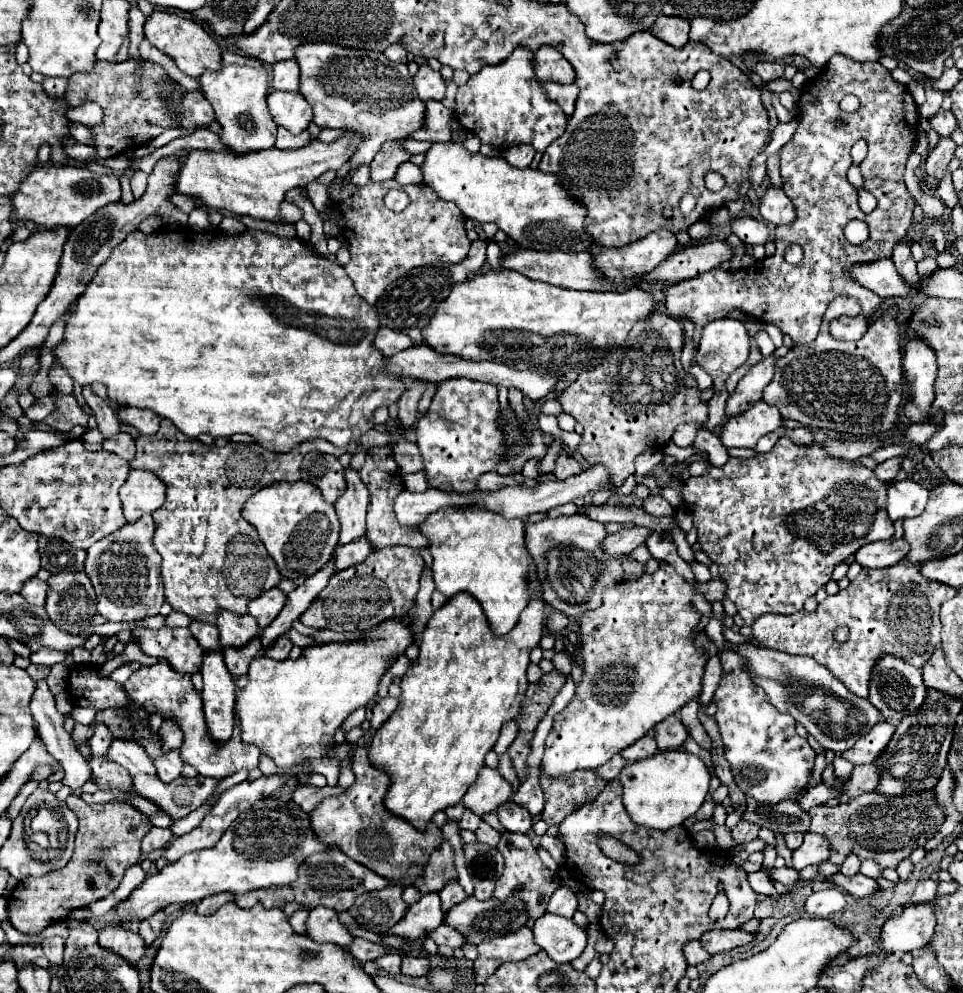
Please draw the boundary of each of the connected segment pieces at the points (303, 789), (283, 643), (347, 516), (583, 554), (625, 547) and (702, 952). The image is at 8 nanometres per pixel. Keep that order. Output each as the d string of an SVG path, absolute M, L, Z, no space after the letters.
M300 785L292 793L292 801L296 805L300 805L300 809L304 809L306 813L310 813L322 799L332 797L332 795L340 795L340 793L344 793L344 789L338 787L338 785L336 787L322 787L322 789L308 787L308 785Z
M284 635L284 637L280 637L270 649L266 649L264 655L268 655L270 659L276 659L276 661L284 661L284 659L288 657L288 653L292 651L292 647L294 647L292 641Z
M346 469L346 481L348 489L344 495L336 501L336 513L340 519L340 541L338 545L352 543L366 535L366 507L368 507L368 489L360 481L358 471Z
M562 515L556 519L546 517L538 523L526 521L526 549L536 565L536 575L542 585L542 599L552 609L558 609L564 615L576 619L576 615L580 617L602 603L600 597L606 587L622 581L622 557L614 561L600 549L600 543L606 535L608 531L604 529L604 525L588 519L586 515Z
M626 527L626 529L620 529L618 533L610 533L604 539L604 551L612 557L626 555L632 549L636 549L640 543L644 543L648 533L650 531L644 527Z
M692 941L690 945L686 943L686 959L688 959L688 965L702 965L706 963L712 955L706 953L706 949L700 945L700 941Z

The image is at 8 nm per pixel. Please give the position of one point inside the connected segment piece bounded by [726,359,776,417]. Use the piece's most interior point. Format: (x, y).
(749, 389)

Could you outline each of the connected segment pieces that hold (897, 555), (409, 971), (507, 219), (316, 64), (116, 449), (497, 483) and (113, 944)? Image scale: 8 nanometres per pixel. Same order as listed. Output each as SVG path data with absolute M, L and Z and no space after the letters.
M886 539L886 541L876 541L872 545L864 545L864 549L856 553L856 561L862 567L884 569L896 565L906 555L908 555L908 543L904 539Z
M402 957L402 973L410 977L422 977L430 969L428 957Z
M432 143L430 151L426 153L426 161L422 165L424 183L430 185L440 199L456 203L462 213L478 223L496 223L510 239L514 239L524 249L538 249L538 251L592 251L594 241L588 237L584 229L586 209L584 203L576 201L556 179L552 173L544 173L540 169L518 169L506 163L500 157L484 157L480 153L470 153L462 147L462 143Z
M304 43L300 45L300 49L296 49L294 59L300 65L300 79L302 79L300 91L314 109L314 123L320 127L332 127L332 129L334 127L356 129L356 133L364 137L364 141L360 141L358 145L358 151L350 159L352 169L356 169L358 165L368 165L384 141L406 139L408 133L424 127L424 103L416 95L408 67L402 63L388 61L384 53L348 49L340 45L328 45L328 43Z
M120 431L116 437L106 439L106 441L104 441L104 449L116 453L118 457L122 457L122 459L126 459L126 461L132 461L134 455L136 455L134 439L132 439L128 433L124 433L124 431Z
M488 472L478 478L477 487L482 490L493 491L501 486L513 486L516 481L509 476L501 476L497 472Z
M110 925L106 929L100 931L100 939L98 943L112 951L114 955L122 957L124 961L130 961L132 965L144 955L144 941L138 933L124 929L120 925Z

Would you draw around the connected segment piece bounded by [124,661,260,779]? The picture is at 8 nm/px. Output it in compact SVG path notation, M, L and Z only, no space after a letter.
M160 661L150 667L140 667L138 671L132 673L132 677L124 683L124 687L126 687L128 697L136 701L140 707L144 707L148 713L160 713L164 719L174 719L180 725L180 729L184 731L184 743L180 747L182 761L196 767L200 775L224 779L224 777L234 775L240 769L252 771L258 767L260 749L240 741L238 723L234 725L234 735L226 745L216 745L208 737L208 731L204 727L204 711L202 711L200 695L194 691L190 677L184 673L176 673L174 669L170 669L168 663Z

